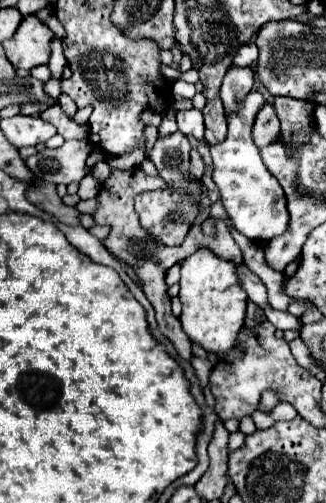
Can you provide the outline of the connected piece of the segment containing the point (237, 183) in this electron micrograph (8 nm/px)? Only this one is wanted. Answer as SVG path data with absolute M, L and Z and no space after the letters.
M257 91L247 95L247 103L243 103L243 111L227 119L229 123L227 139L211 147L211 157L215 165L213 181L217 183L221 191L223 207L227 209L233 227L241 235L245 235L249 241L271 241L273 237L283 235L289 227L289 211L287 211L285 193L279 187L279 181L267 171L259 155L259 149L253 141L253 123L265 103L267 99Z

